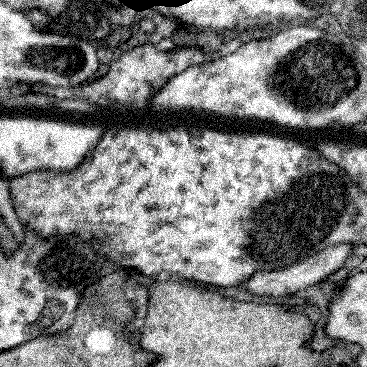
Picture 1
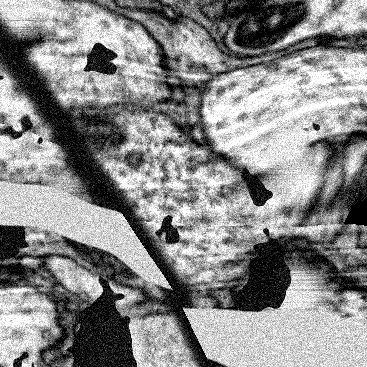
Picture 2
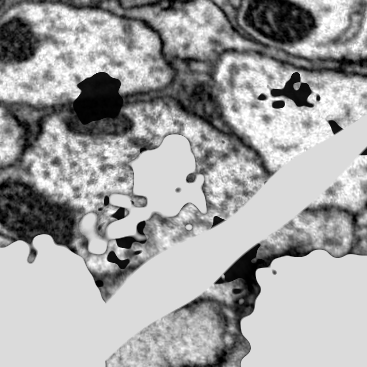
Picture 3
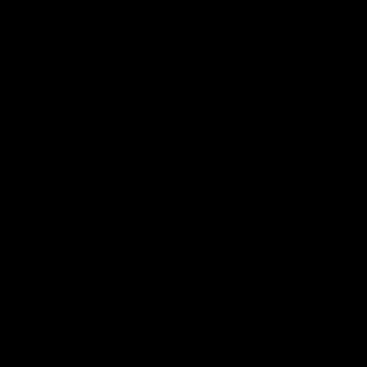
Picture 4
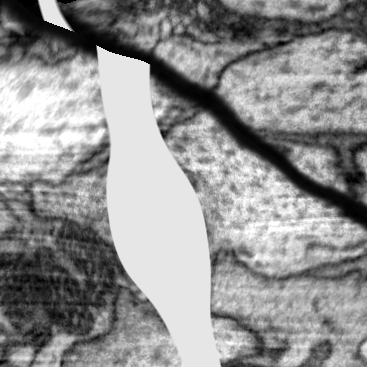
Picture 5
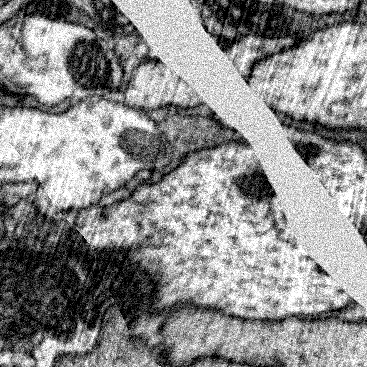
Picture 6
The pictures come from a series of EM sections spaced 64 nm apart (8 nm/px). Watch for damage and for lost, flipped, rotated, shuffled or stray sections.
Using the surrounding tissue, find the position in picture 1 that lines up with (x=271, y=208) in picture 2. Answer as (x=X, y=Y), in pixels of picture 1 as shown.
(x=61, y=204)

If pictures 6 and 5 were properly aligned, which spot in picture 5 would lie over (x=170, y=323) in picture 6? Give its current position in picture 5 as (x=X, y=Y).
(x=223, y=262)

